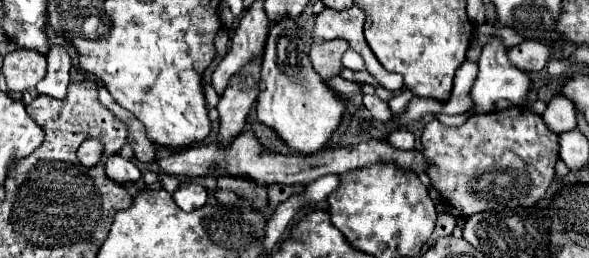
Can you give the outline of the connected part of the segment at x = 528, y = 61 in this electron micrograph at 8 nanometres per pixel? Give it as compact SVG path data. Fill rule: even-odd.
M524 41L516 47L508 49L508 59L512 65L520 67L522 71L542 71L550 55L550 47L538 41Z

